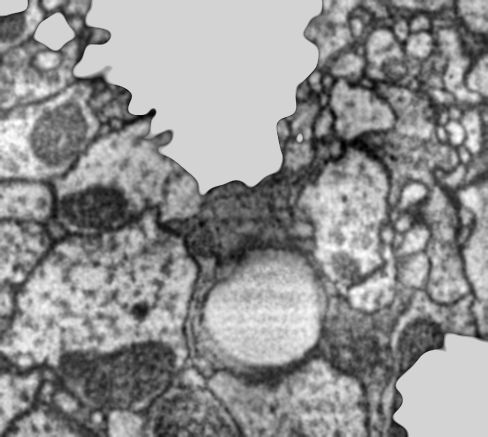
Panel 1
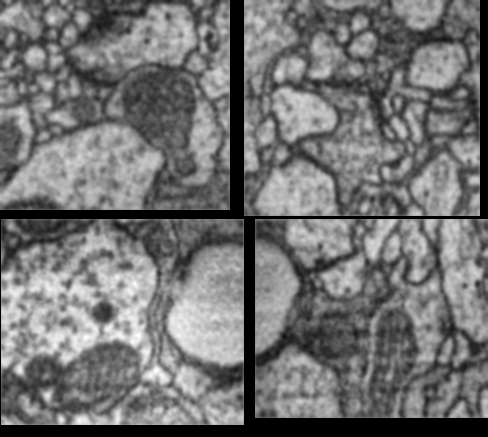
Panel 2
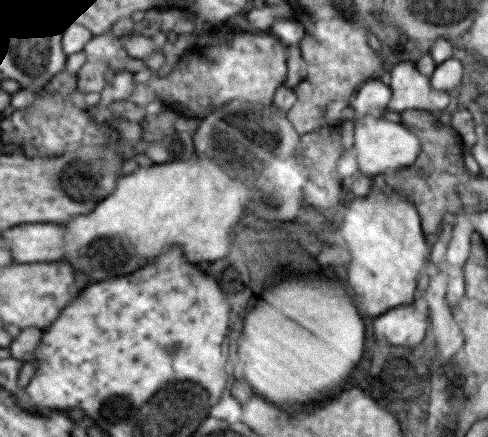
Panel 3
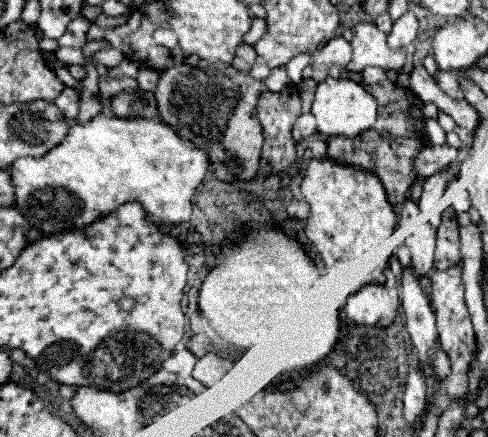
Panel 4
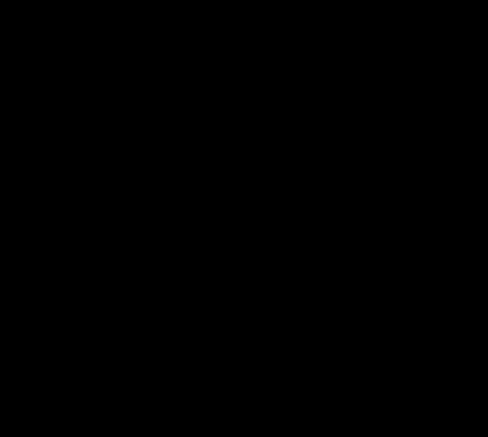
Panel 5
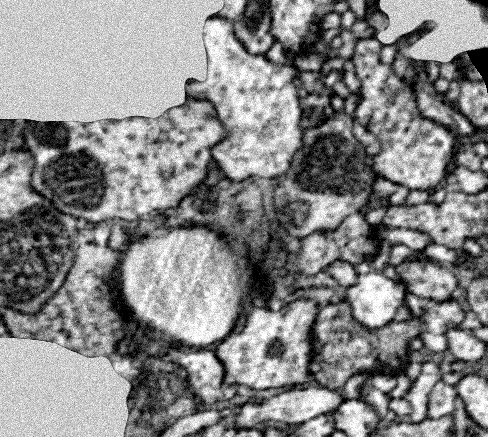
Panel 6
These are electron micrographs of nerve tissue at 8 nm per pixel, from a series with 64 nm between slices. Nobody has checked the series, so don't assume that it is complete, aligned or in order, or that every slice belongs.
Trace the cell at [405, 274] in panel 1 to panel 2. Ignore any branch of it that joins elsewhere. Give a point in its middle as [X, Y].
[394, 246]

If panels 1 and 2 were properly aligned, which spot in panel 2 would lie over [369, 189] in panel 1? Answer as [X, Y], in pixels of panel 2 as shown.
[318, 190]

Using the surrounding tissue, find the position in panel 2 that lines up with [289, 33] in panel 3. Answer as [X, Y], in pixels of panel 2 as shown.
[198, 0]

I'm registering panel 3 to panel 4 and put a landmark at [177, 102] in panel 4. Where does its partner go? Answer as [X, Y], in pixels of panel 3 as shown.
[213, 146]

